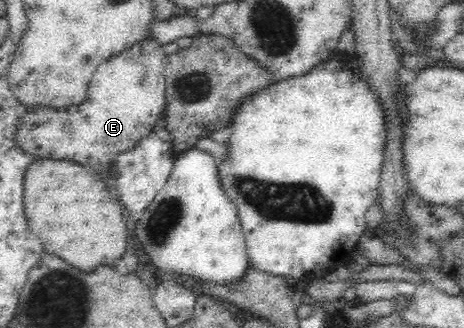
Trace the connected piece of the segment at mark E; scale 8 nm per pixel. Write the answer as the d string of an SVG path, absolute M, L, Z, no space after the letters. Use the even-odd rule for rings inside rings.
M147 38L129 52L102 62L89 83L85 100L65 108L31 107L16 132L16 141L31 158L69 160L113 178L113 158L133 148L164 118L165 59L162 44Z

